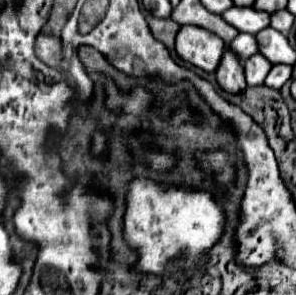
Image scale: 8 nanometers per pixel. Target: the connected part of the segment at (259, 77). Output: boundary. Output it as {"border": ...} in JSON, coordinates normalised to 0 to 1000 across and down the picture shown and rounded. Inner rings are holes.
{"border":[[[882,180],[848,186],[828,214],[828,261],[834,261],[834,288],[882,288],[916,234],[916,214],[902,200],[882,193]]]}

